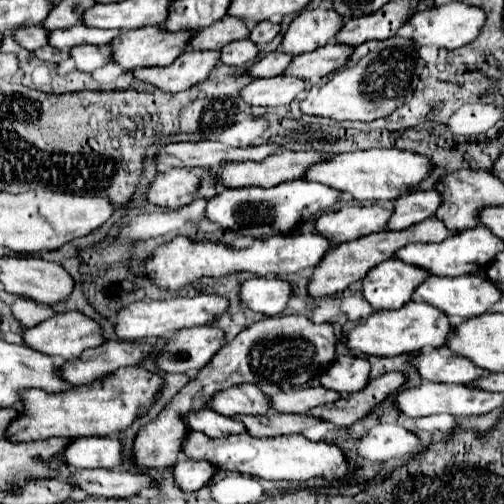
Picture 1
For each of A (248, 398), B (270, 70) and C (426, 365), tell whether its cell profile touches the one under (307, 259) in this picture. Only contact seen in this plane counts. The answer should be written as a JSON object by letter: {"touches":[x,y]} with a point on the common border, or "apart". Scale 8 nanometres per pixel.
{"A":"apart","B":"apart","C":"apart"}

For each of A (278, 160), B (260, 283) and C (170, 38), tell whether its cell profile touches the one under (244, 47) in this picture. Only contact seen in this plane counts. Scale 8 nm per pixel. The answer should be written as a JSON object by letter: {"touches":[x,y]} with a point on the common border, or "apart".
{"A":"apart","B":"apart","C":"apart"}

